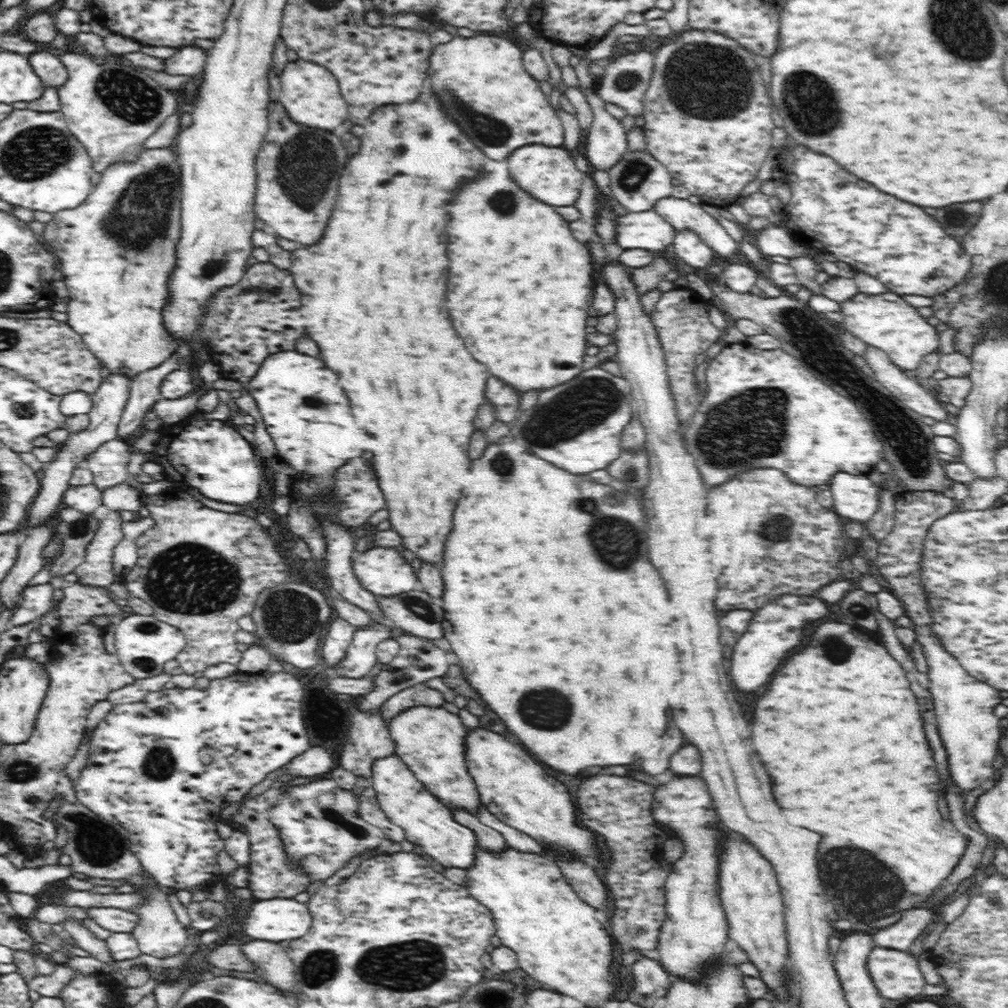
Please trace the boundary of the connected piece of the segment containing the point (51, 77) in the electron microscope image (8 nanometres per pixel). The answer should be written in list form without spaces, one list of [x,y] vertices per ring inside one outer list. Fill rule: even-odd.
[[[49,49],[28,55],[30,65],[45,86],[60,88],[68,80],[68,71],[58,56]]]

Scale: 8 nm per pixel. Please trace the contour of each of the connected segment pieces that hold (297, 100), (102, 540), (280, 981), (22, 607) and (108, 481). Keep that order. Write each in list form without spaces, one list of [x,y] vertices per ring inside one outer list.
[[[301,59],[287,62],[279,76],[279,91],[280,106],[285,109],[291,122],[298,126],[334,132],[342,122],[349,120],[349,108],[339,92],[339,83],[330,71],[319,64]]]
[[[120,511],[100,520],[94,538],[87,544],[84,562],[74,569],[78,584],[107,588],[114,582],[114,547],[123,539]]]
[[[252,940],[252,942],[246,942],[241,951],[244,956],[248,956],[246,960],[252,962],[260,974],[268,976],[268,980],[264,980],[266,984],[270,984],[280,992],[296,994],[294,974],[292,974],[293,964],[280,943]]]
[[[50,583],[34,584],[23,590],[19,607],[13,612],[10,624],[22,626],[35,622],[51,609],[54,598],[54,587]]]
[[[116,438],[102,444],[102,446],[100,446],[96,452],[92,453],[84,463],[87,467],[87,476],[93,476],[93,478],[89,478],[89,481],[95,484],[102,491],[110,488],[111,486],[126,482],[130,479],[130,475],[126,467],[130,462],[130,455],[132,453],[130,443],[122,438]]]

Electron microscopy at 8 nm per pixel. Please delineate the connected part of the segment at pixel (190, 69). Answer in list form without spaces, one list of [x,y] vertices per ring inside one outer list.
[[[188,45],[178,49],[170,58],[164,60],[164,71],[168,74],[196,76],[205,67],[207,51],[198,46]]]

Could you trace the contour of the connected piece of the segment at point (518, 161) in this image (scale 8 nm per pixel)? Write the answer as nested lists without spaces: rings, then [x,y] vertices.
[[[528,144],[518,148],[508,158],[508,170],[517,186],[526,190],[530,196],[547,206],[572,206],[582,192],[582,182],[586,171],[581,170],[564,147],[548,147]]]

